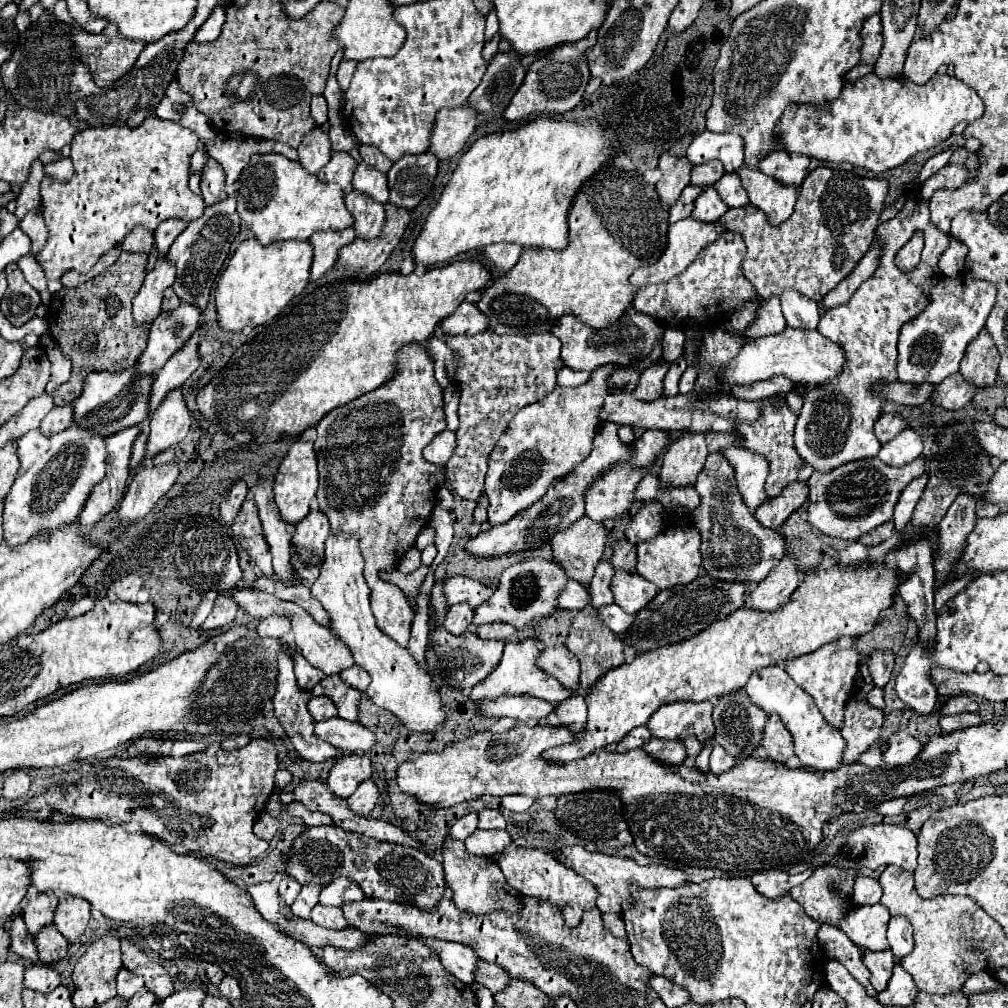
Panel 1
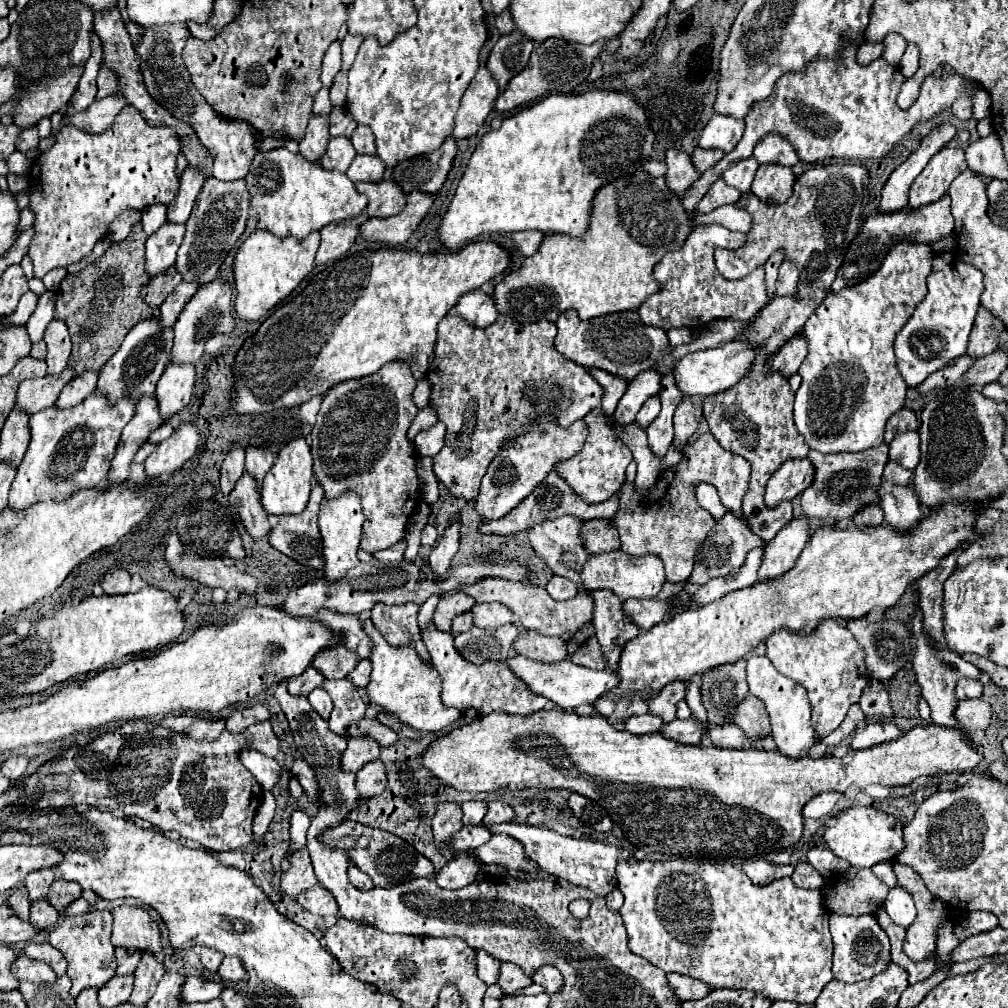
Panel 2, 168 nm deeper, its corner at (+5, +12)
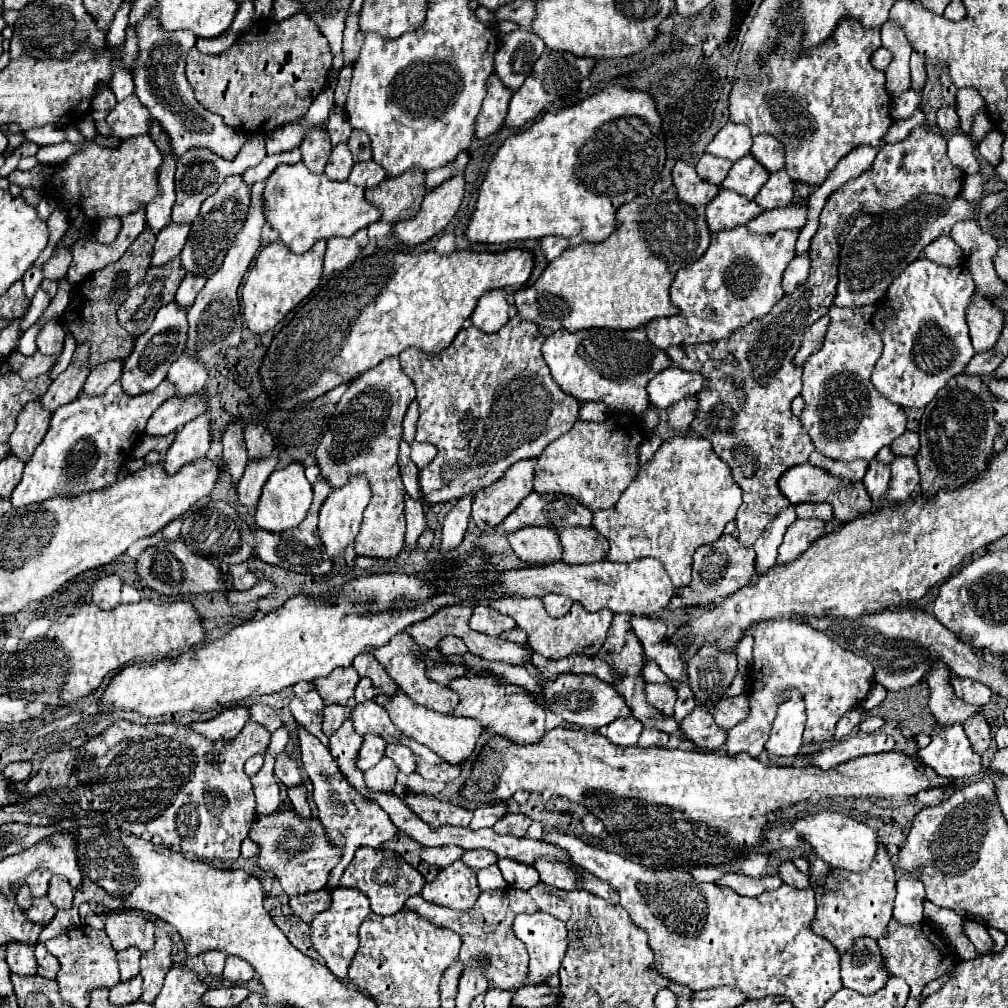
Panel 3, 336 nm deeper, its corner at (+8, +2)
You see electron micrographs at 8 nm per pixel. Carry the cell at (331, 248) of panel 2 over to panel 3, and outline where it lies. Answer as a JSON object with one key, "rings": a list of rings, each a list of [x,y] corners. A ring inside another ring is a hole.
{"rings":[[[359,230],[353,238],[331,238],[325,252],[325,274],[347,268],[367,246],[367,230]]]}

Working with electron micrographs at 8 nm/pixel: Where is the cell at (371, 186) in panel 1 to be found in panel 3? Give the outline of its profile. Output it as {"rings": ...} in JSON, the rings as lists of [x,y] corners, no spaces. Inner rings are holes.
{"rings":[[[373,160],[355,164],[349,174],[349,182],[355,186],[361,186],[361,188],[373,188],[379,182],[383,182],[385,178],[387,178],[387,172]]]}

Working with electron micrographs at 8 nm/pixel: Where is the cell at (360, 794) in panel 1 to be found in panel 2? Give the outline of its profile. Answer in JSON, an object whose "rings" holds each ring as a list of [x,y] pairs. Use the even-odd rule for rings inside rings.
{"rings":[[[380,760],[368,762],[358,774],[356,774],[356,790],[362,798],[378,796],[386,788],[386,770]]]}

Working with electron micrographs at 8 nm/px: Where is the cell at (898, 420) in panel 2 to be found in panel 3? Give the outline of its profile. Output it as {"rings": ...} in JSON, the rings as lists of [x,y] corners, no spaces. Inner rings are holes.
{"rings":[[[905,432],[901,438],[895,438],[891,444],[891,450],[895,456],[911,456],[915,458],[919,452],[919,434],[917,432]]]}

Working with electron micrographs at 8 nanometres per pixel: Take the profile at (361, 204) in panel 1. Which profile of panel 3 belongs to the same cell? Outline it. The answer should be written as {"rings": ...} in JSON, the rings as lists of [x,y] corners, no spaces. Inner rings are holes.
{"rings":[[[409,168],[405,174],[387,178],[379,186],[365,190],[365,198],[381,206],[381,220],[391,223],[413,218],[419,212],[425,194],[425,172],[417,168]]]}

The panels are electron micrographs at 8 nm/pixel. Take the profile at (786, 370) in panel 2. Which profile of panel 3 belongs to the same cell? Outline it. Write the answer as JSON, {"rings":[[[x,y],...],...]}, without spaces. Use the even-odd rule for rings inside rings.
{"rings":[[[829,316],[819,318],[819,320],[805,332],[803,342],[801,342],[801,348],[799,348],[799,352],[795,354],[795,364],[797,364],[797,366],[803,366],[805,360],[807,360],[813,352],[817,352],[817,350],[821,348],[821,342],[823,342],[825,332],[827,332],[827,328],[829,328],[829,320],[831,320]]]}

